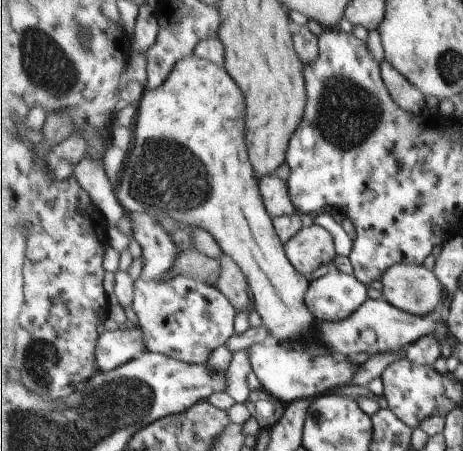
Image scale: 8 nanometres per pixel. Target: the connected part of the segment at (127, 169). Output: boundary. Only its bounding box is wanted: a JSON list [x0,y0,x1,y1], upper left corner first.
[116,55,329,355]

